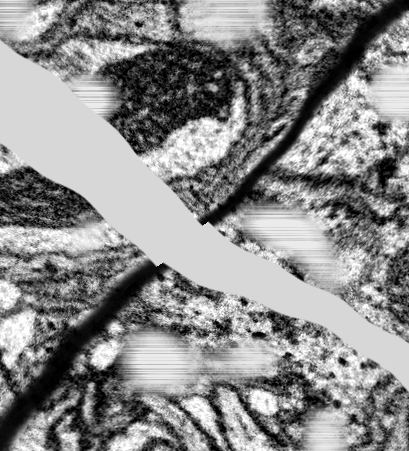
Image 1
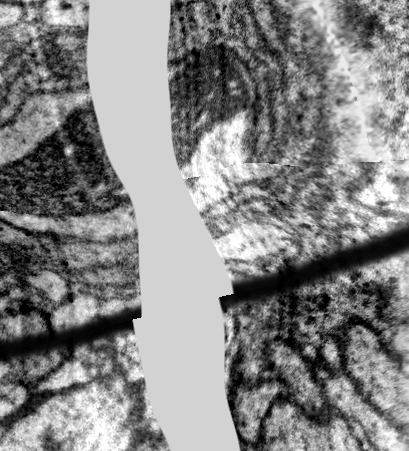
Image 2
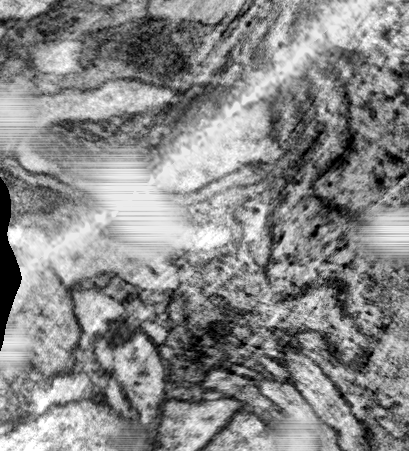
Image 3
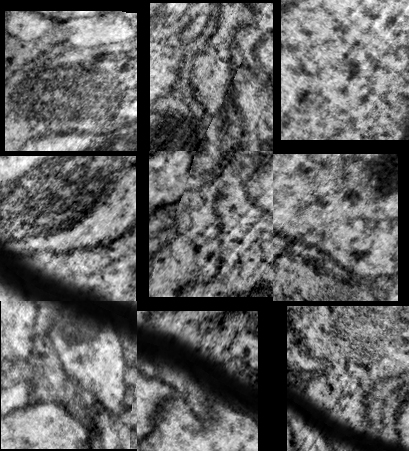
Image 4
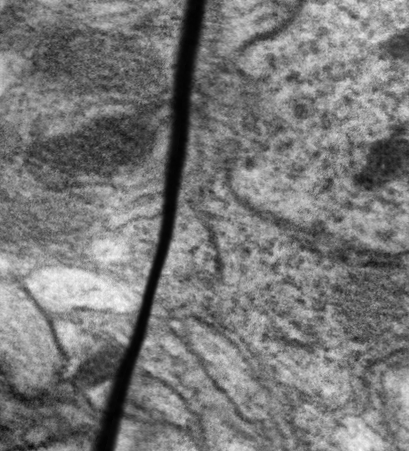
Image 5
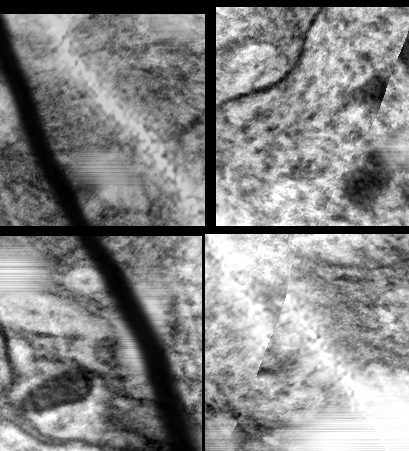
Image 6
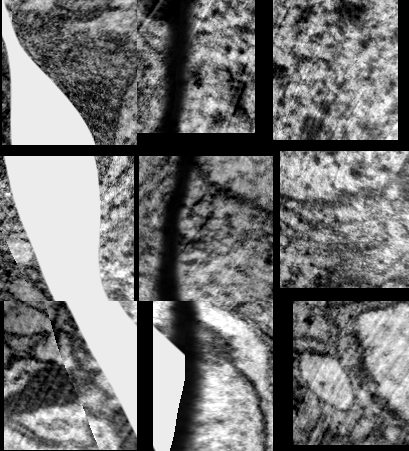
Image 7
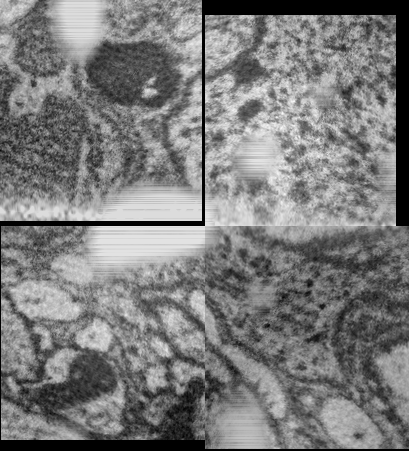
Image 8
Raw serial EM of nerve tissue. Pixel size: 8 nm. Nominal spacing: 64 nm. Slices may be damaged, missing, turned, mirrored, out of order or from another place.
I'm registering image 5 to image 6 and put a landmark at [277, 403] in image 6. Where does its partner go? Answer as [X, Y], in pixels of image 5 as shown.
[310, 373]

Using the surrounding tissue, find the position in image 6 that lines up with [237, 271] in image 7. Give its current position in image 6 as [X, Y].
[221, 365]

